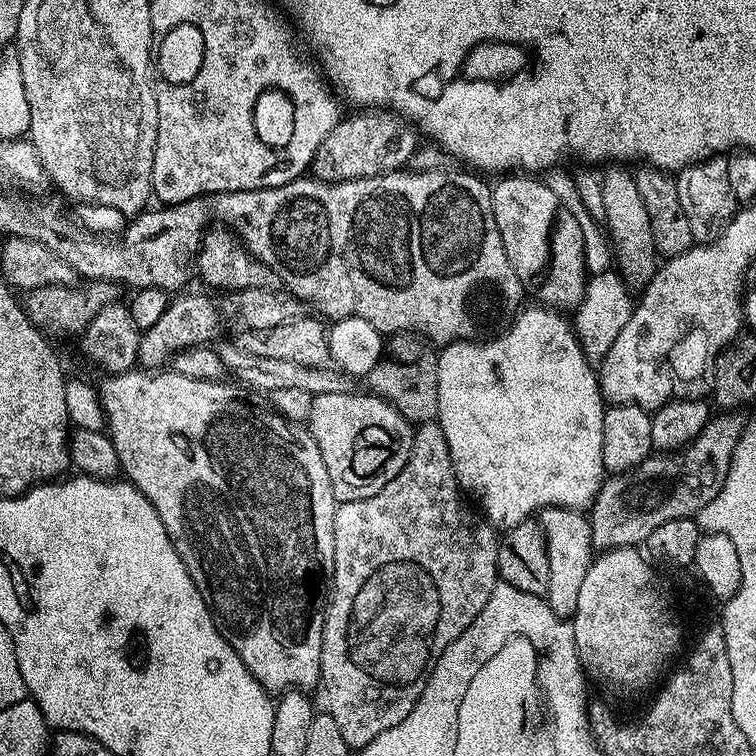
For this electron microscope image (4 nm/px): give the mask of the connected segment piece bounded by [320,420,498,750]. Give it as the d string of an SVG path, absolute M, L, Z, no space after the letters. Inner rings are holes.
M431 420L419 425L414 432L414 443L412 453L402 466L402 470L378 494L370 498L362 498L354 502L345 504L337 503L336 513L334 514L334 570L330 581L330 599L324 609L324 625L322 626L322 658L320 659L320 680L324 684L324 692L328 695L328 711L338 722L338 730L342 730L342 738L346 738L349 749L364 748L378 734L398 726L410 710L418 702L422 690L426 690L426 682L430 682L430 674L434 674L434 666L438 658L450 646L450 642L457 640L465 630L482 614L482 606L490 602L490 594L494 586L498 583L498 573L496 563L498 562L498 543L497 529L493 528L483 515L471 512L464 505L465 497L462 489L456 482L456 471L450 458L450 446L446 446L446 434L442 434L442 426L436 421Z

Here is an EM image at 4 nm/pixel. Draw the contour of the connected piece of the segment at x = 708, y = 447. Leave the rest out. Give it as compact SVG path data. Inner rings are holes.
M728 410L720 415L724 416L713 415L708 425L684 448L677 448L674 452L657 451L647 456L631 472L617 472L605 479L600 486L600 493L590 505L592 543L597 549L611 550L617 546L643 545L650 530L662 526L662 522L670 522L670 518L695 517L719 494L732 465L732 456L746 427L746 420L740 417L739 411Z

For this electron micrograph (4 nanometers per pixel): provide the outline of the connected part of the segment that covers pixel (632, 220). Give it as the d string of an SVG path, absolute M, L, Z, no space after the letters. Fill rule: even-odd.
M608 166L600 176L602 186L602 206L604 207L603 221L608 222L607 233L610 235L610 242L616 246L616 256L620 259L618 272L628 286L643 286L649 284L654 278L658 267L658 253L654 246L654 234L650 230L650 214L646 205L642 202L642 194L638 191L638 182L631 171L627 172L624 166Z

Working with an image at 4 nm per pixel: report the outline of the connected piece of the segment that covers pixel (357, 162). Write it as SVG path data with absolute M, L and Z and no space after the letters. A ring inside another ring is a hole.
M386 108L360 110L357 116L340 119L322 138L322 146L312 159L311 175L318 180L361 180L367 176L380 176L405 167L416 148L418 132L407 119Z

